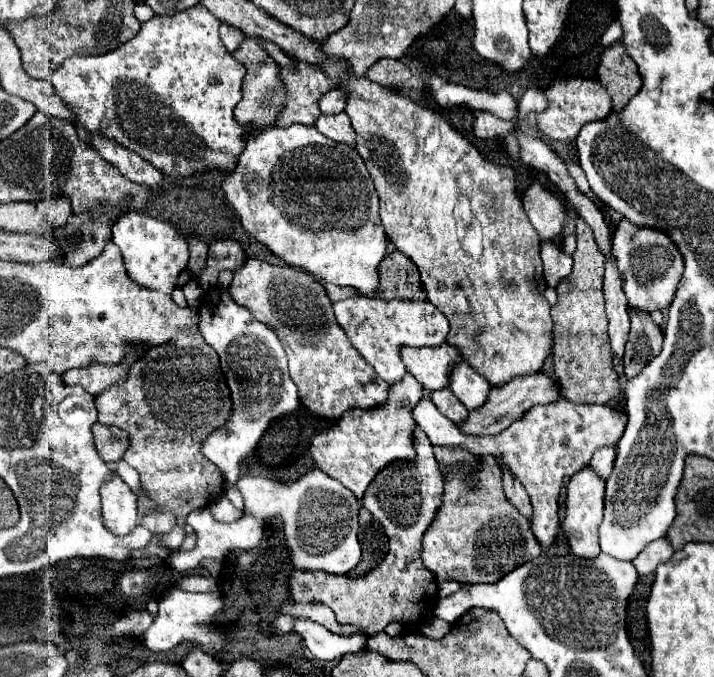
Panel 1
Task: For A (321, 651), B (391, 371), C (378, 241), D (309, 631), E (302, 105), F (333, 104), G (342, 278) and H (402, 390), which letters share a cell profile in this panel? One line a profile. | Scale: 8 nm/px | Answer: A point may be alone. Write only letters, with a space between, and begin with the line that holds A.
A D
B
C G
E
F
H

